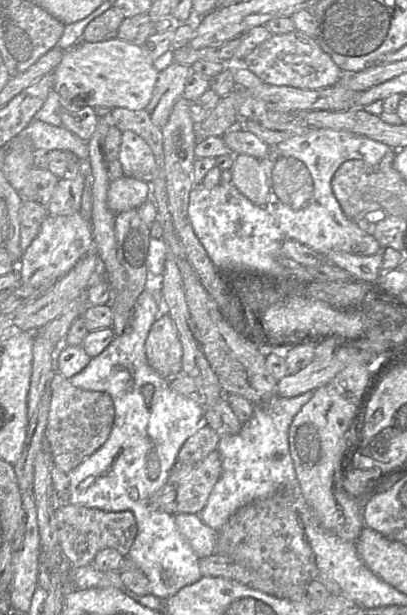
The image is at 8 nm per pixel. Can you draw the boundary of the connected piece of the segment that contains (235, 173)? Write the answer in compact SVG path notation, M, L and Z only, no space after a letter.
M246 154L233 155L232 184L253 204L265 207L269 188L260 160Z

